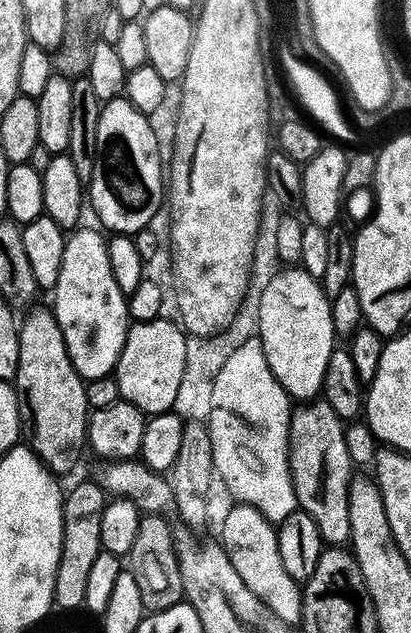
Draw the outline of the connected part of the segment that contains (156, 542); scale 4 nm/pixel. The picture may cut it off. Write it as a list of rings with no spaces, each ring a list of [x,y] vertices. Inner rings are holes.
[[[160,514],[145,515],[140,524],[140,536],[136,536],[136,544],[132,544],[132,552],[128,555],[128,570],[134,574],[144,608],[150,614],[159,614],[168,608],[181,606],[186,596],[184,576],[178,559],[176,530],[170,527],[170,520]]]

